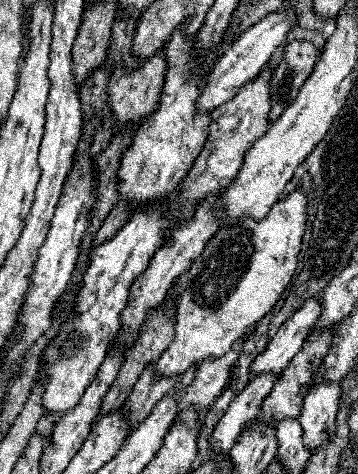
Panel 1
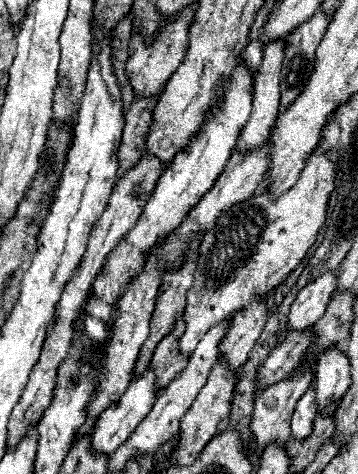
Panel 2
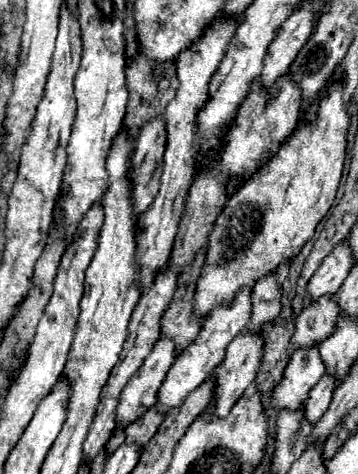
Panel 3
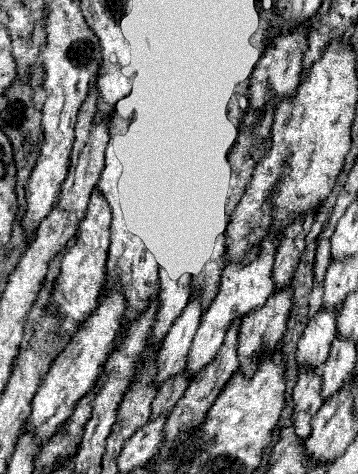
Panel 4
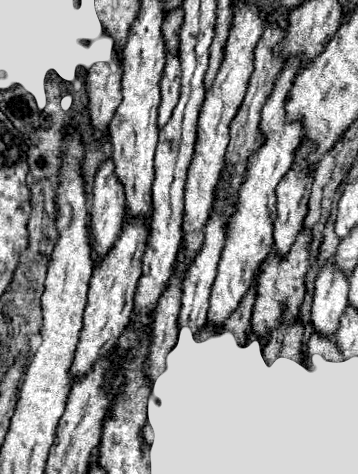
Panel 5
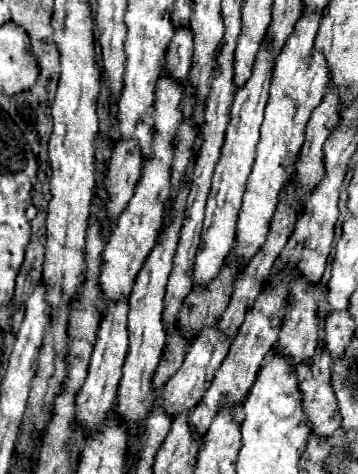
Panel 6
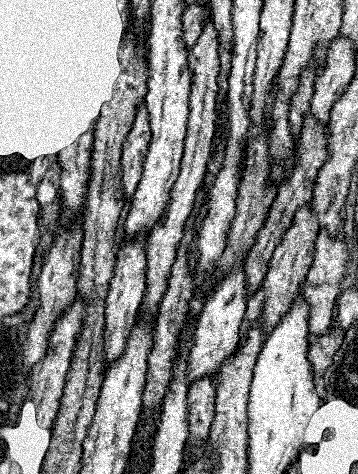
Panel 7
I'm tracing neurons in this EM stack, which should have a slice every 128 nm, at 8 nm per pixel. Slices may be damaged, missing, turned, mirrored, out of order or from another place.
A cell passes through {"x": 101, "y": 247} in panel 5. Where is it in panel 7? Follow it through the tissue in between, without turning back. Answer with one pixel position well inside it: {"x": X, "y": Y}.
{"x": 136, "y": 148}

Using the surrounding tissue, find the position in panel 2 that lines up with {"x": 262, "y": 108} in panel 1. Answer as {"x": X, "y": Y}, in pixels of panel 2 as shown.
{"x": 264, "y": 108}

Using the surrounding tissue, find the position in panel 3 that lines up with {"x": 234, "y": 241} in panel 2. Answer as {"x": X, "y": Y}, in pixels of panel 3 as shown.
{"x": 233, "y": 242}

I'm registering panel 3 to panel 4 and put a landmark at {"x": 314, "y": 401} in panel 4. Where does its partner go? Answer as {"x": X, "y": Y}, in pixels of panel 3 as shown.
{"x": 314, "y": 404}

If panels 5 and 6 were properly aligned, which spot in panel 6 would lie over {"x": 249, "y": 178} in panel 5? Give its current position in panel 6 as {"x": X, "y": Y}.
{"x": 255, "y": 174}

